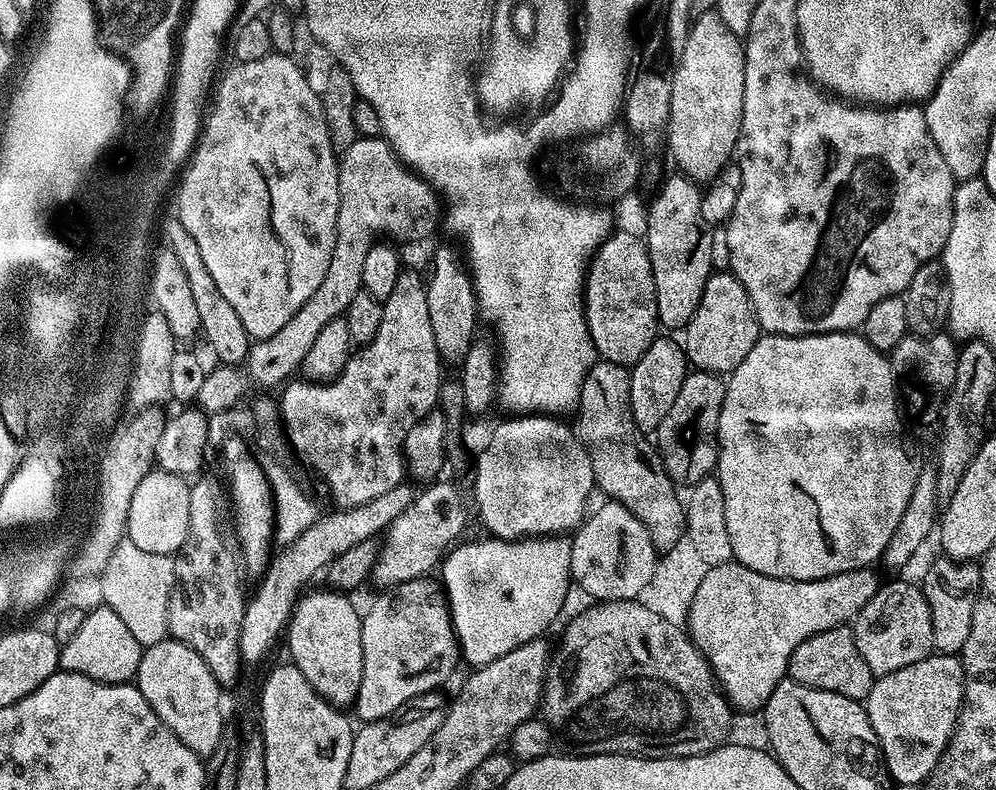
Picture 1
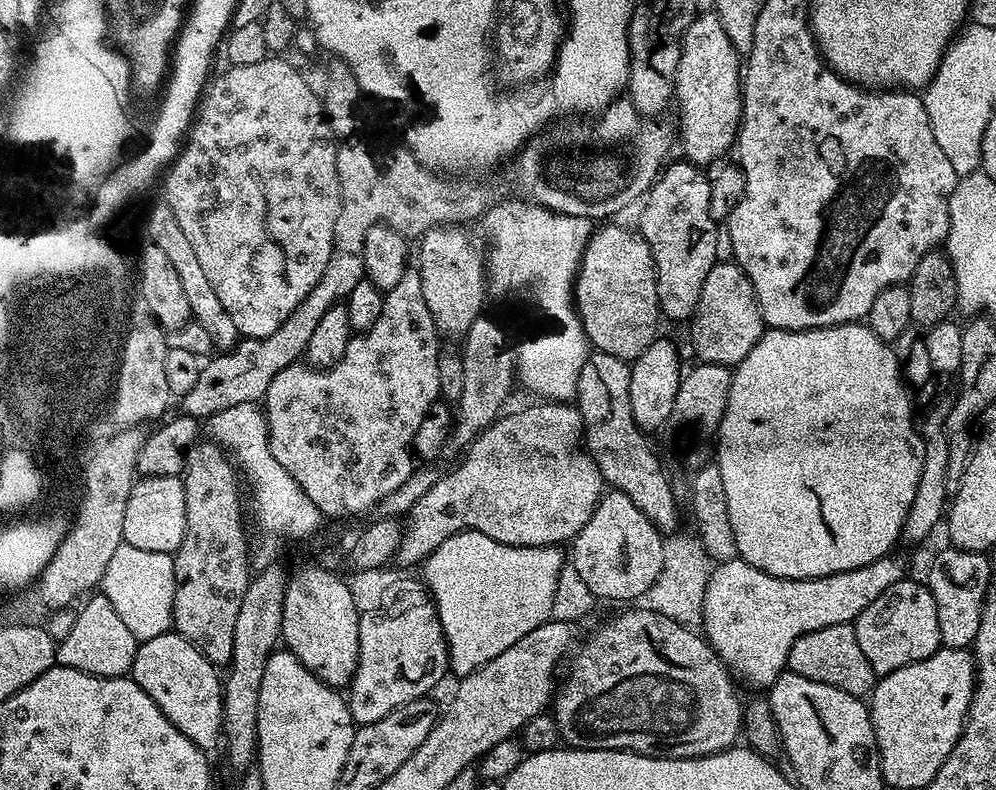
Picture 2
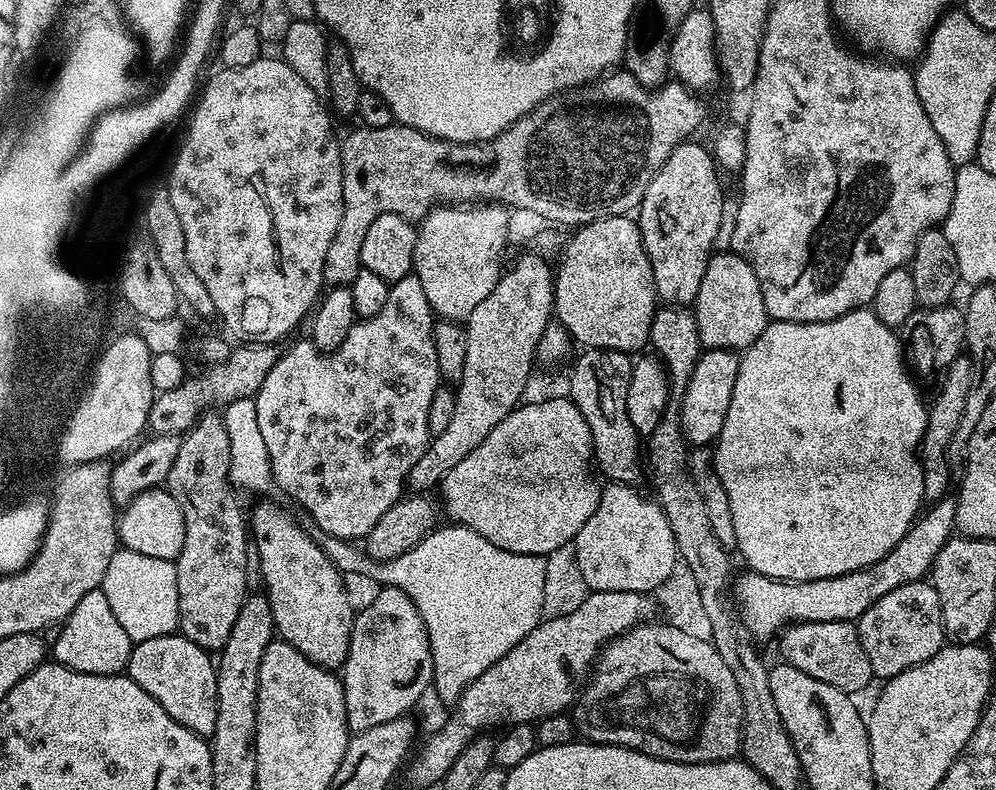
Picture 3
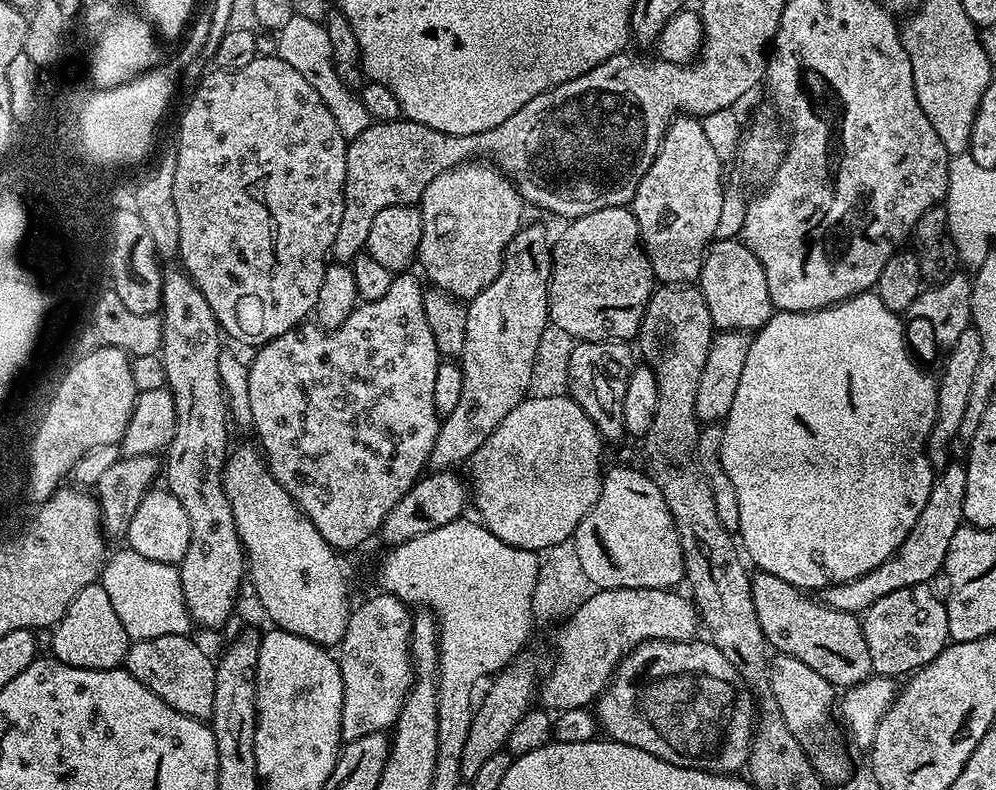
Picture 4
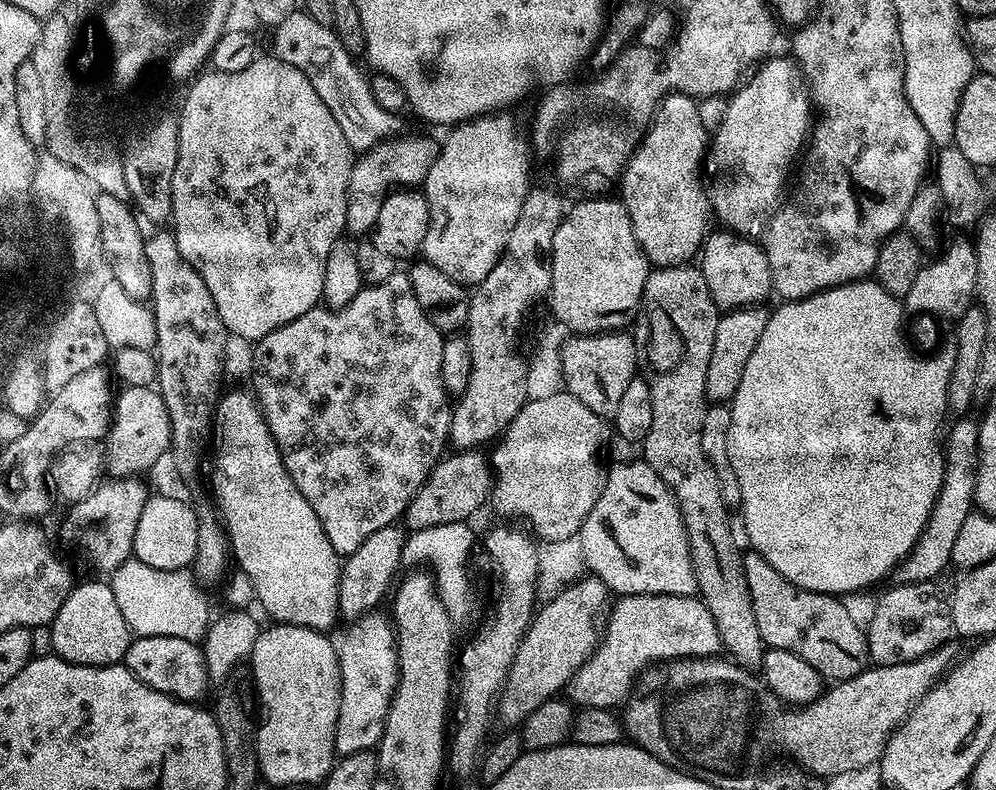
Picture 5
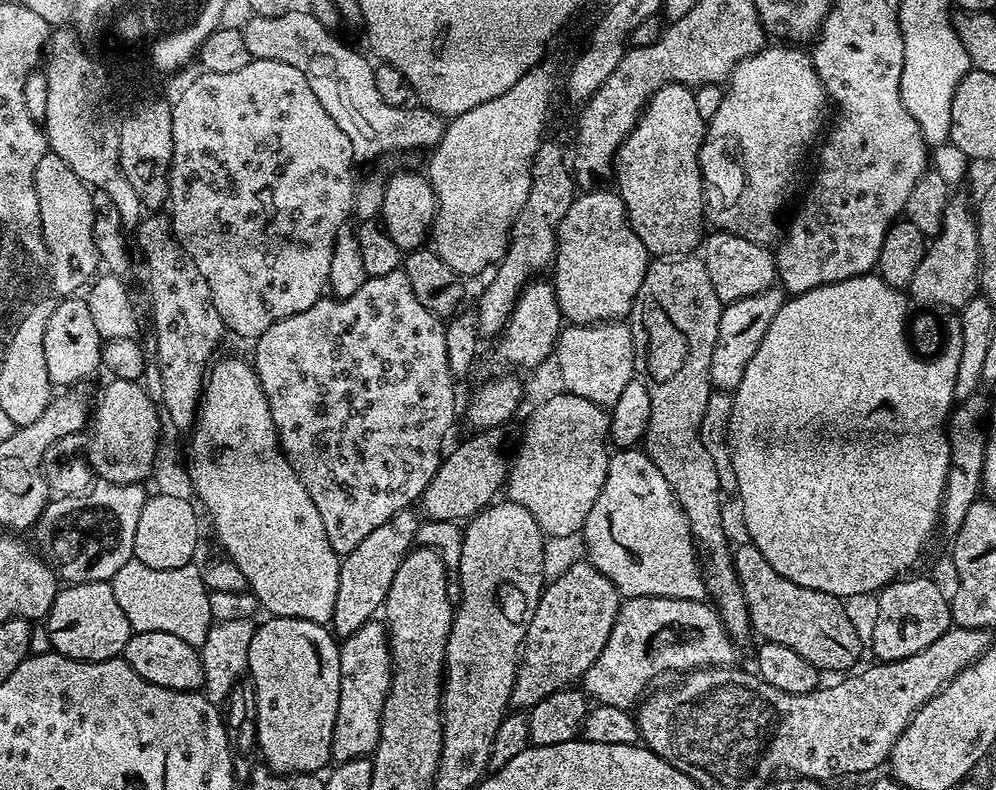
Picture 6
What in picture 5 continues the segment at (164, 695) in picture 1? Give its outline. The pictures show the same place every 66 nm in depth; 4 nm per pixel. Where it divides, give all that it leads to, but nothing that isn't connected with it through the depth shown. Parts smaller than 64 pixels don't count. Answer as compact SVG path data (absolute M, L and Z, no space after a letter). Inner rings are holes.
M136 636L124 655L123 665L129 668L146 686L176 700L203 701L204 691L210 685L204 649L197 641L169 636Z

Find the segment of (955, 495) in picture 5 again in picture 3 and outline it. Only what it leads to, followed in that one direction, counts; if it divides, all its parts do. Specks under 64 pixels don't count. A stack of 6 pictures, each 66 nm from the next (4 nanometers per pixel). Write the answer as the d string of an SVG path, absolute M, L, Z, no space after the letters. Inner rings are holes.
M945 498L942 500L935 501L931 505L932 508L923 513L917 519L916 523L913 524L912 528L902 538L902 542L898 542L898 546L894 546L894 550L890 550L890 554L886 554L878 562L874 562L870 566L866 566L862 570L854 570L850 574L842 574L838 578L822 578L821 580L772 580L769 576L763 576L757 572L751 570L744 570L744 573L735 577L734 583L730 589L731 595L734 597L736 602L736 611L740 613L740 620L748 628L749 632L752 633L753 637L757 641L763 642L767 636L775 637L777 633L788 627L789 624L798 624L800 622L834 622L835 620L850 620L853 622L859 621L862 614L866 614L866 610L870 610L870 606L874 606L874 602L878 602L878 598L882 598L882 594L890 594L890 590L898 590L898 586L906 586L906 582L914 582L915 580L923 580L932 571L932 563L934 558L938 558L938 550L942 550L942 546L946 546L946 542L951 540L954 535L954 529L956 526L956 502L955 499Z

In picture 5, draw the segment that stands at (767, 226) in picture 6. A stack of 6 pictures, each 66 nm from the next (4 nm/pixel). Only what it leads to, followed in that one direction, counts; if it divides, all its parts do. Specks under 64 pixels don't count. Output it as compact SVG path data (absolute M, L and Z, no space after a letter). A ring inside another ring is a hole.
M765 59L747 77L746 83L731 93L726 116L714 132L714 139L710 144L710 160L711 163L712 160L716 163L716 189L713 187L710 192L711 211L715 219L717 216L726 222L727 229L747 237L759 233L765 227L770 213L781 203L780 191L784 188L784 179L787 178L800 147L803 144L805 147L810 136L810 97L800 69L791 59L772 59Z

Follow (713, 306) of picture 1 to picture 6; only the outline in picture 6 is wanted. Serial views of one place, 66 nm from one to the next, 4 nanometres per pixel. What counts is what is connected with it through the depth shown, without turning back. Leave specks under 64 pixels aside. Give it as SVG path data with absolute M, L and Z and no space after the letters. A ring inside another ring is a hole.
M709 231L702 240L702 259L706 266L706 274L710 274L710 286L714 286L714 294L718 294L718 298L724 304L733 304L736 300L764 292L773 287L778 280L773 249L750 242L738 234Z

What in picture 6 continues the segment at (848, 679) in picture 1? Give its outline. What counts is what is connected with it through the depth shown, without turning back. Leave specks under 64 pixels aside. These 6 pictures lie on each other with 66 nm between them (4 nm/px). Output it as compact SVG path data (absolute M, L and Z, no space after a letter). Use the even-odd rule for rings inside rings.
M744 542L741 548L735 549L734 563L748 603L752 632L760 635L761 641L787 646L789 650L794 650L794 654L806 658L806 662L821 673L844 674L857 667L860 632L855 622L844 613L845 601L841 597L790 582L790 578L778 574L778 570L774 570L774 566L762 558L762 550L750 542Z

